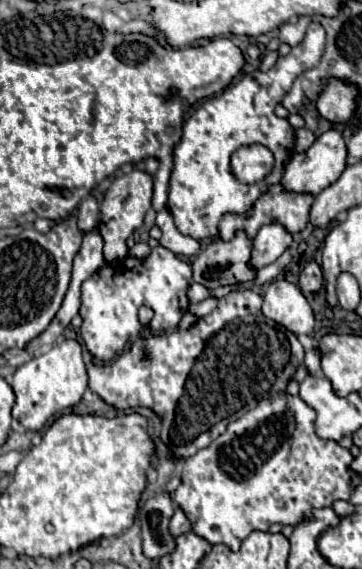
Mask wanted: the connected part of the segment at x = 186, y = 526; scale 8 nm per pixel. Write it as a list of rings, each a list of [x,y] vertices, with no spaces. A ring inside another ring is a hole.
[[[177,507],[177,509],[175,509],[175,515],[173,515],[171,521],[169,521],[169,535],[177,537],[177,535],[183,535],[183,533],[189,533],[189,531],[191,531],[191,523],[189,523],[189,519],[185,517],[185,513]]]

